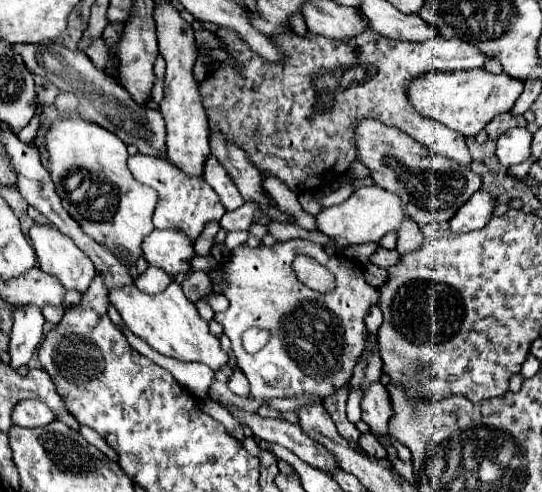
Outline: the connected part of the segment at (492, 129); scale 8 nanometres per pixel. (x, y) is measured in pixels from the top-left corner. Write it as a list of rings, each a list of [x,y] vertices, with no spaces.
[[[500,114],[498,118],[490,120],[490,124],[484,128],[488,134],[488,140],[498,140],[500,134],[504,134],[512,126],[526,126],[524,116],[512,116],[512,114]]]

